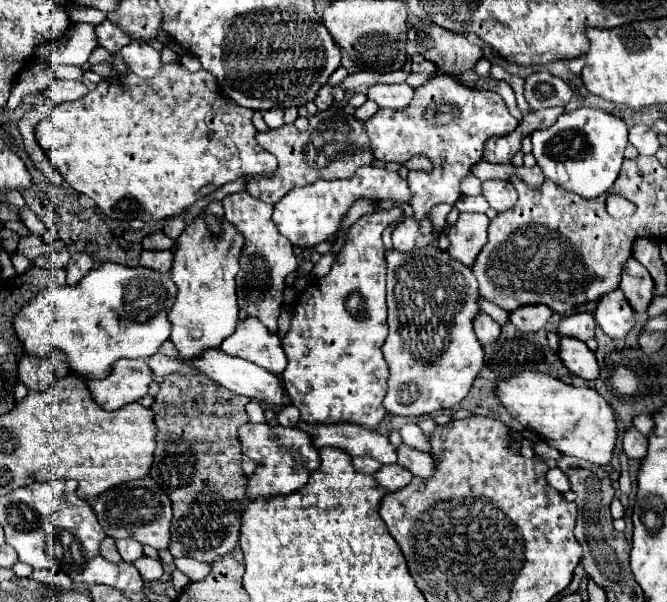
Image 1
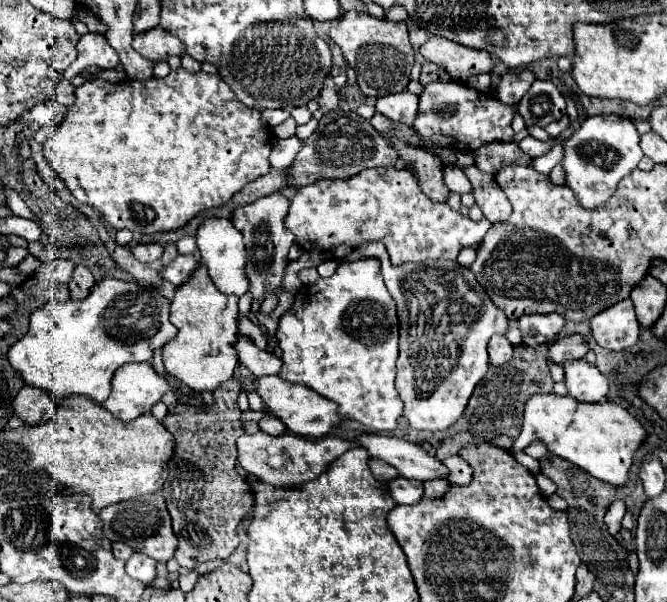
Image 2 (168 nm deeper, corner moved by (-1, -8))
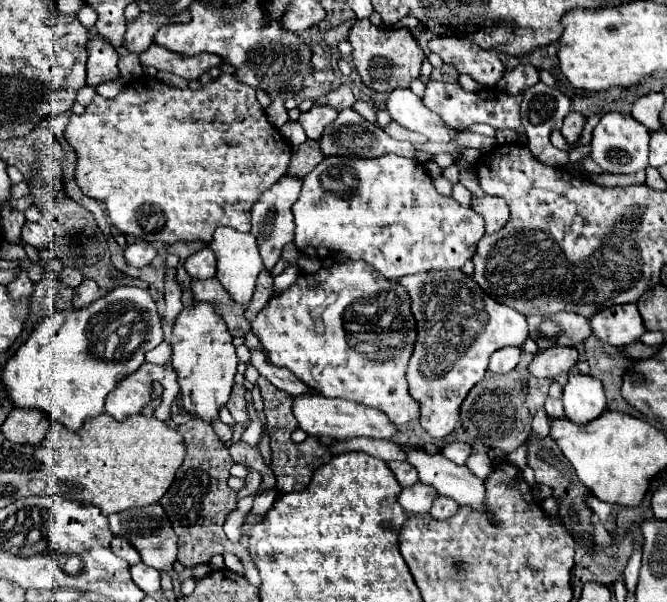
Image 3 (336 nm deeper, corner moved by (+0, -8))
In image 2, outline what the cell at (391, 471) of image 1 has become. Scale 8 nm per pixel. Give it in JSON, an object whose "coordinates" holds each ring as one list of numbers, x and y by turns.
{"coordinates":[[398,477,398,479,388,483,388,491,390,491,390,495,394,497,396,503,414,505,424,497,424,483]]}

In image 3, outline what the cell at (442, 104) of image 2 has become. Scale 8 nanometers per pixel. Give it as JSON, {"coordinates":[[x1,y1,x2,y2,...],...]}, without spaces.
{"coordinates":[[429,81,425,95,423,95,425,107,433,113,437,113,449,129,465,131,471,127,471,123,487,123,495,129,515,129,519,131,521,119,519,119,519,103,521,95,507,95,499,89,485,89,479,93,465,91,459,83,441,83,441,81]]}

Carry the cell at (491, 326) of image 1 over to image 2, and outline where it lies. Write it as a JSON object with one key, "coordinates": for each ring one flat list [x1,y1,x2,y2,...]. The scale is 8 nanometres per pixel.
{"coordinates":[[494,335,490,339,488,353,490,353,490,363,496,367,496,365,504,365,504,363,508,363,512,359,514,347,504,335]]}

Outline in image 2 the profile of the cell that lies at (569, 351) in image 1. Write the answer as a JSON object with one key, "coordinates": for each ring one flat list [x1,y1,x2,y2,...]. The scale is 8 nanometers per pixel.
{"coordinates":[[584,359,568,361,564,365,566,371,566,389,568,395,580,403,600,403,606,399,608,381,606,377]]}

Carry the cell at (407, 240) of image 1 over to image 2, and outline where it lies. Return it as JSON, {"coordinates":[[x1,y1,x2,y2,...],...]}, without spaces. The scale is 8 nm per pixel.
{"coordinates":[[392,165,370,167,348,179,338,179,338,181,322,179,298,189,298,193,290,203,290,211,284,223,296,235,298,245,306,251,310,249,328,251,338,245,360,247,364,243,382,241,386,245,390,263,394,267,404,263,420,263,426,259,456,259,463,248,476,247,486,235,486,231,492,227,488,219,472,221,470,217,452,210,447,202,433,203,420,191,416,177,408,169,396,169]]}

